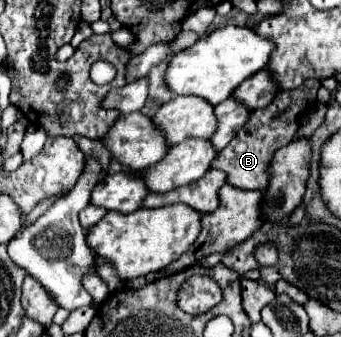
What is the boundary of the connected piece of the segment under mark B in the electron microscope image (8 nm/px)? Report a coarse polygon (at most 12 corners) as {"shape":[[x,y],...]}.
{"shape":[[321,83],[279,91],[213,161],[229,185],[265,189]]}

